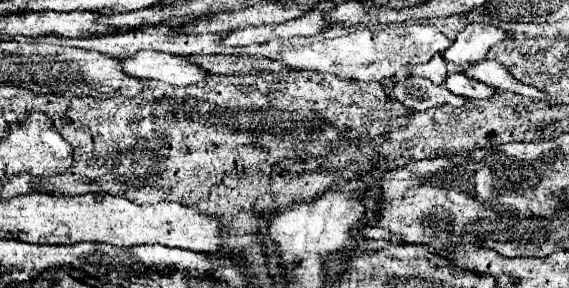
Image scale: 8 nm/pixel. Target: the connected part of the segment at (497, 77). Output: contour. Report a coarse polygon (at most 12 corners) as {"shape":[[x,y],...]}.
{"shape":[[485,59],[465,67],[465,75],[531,97],[535,101],[547,95],[535,87],[519,83],[497,61]]}

